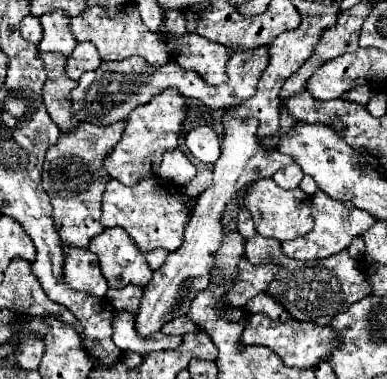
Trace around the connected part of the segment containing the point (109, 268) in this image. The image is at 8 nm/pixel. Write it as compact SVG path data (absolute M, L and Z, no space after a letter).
M104 228L102 234L92 238L90 250L98 256L110 288L124 288L126 284L144 288L152 278L146 256L136 248L124 228Z

